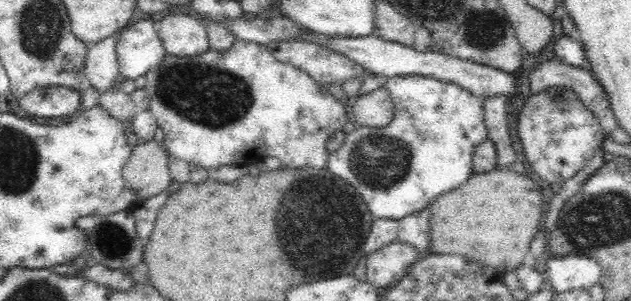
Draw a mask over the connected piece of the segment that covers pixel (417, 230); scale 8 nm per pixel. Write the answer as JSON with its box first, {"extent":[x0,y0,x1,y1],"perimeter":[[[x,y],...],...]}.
{"extent":[398,210,430,254],"perimeter":[[[430,210],[413,212],[398,223],[398,240],[413,245],[420,253],[426,254],[430,245]]]}

